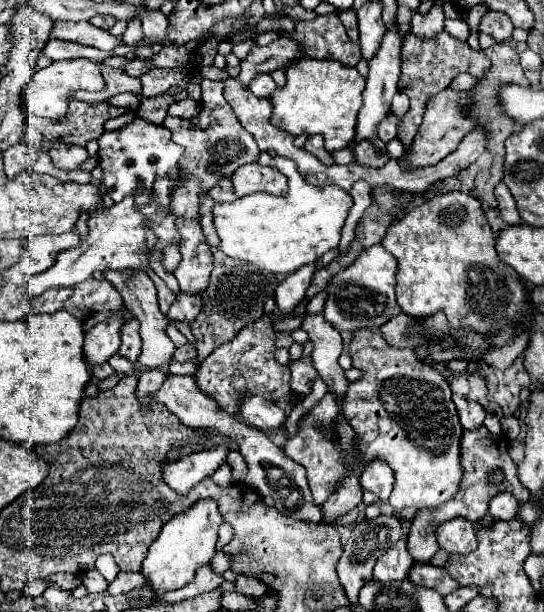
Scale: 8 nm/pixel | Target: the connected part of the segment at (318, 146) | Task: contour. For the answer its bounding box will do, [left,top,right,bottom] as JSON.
[304,135,334,165]

